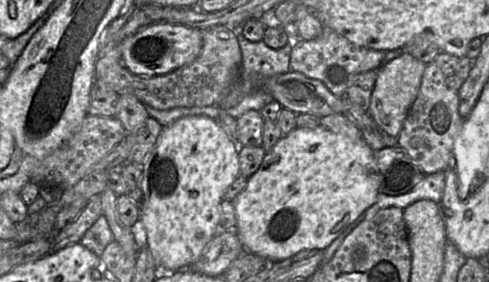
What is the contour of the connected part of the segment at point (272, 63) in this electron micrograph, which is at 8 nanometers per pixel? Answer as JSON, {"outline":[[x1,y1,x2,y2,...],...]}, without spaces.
{"outline":[[241,33,237,37,242,54,242,76,254,84,258,79,265,80,291,71,290,58,294,43,287,43,281,49,272,49,263,40,251,42]]}

